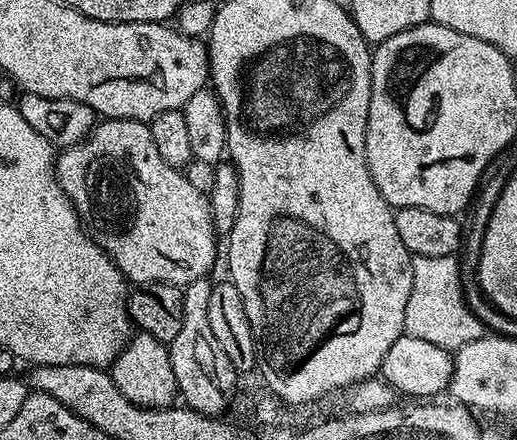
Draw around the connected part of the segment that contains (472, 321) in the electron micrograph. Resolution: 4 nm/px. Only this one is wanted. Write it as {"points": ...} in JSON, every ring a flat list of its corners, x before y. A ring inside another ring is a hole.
{"points":[[456,255,446,257,412,256,412,284,410,301,406,301,404,334,430,341,430,345,445,347,454,353,470,341,484,338,484,322,472,312,464,297,464,282,460,279,460,260]]}

